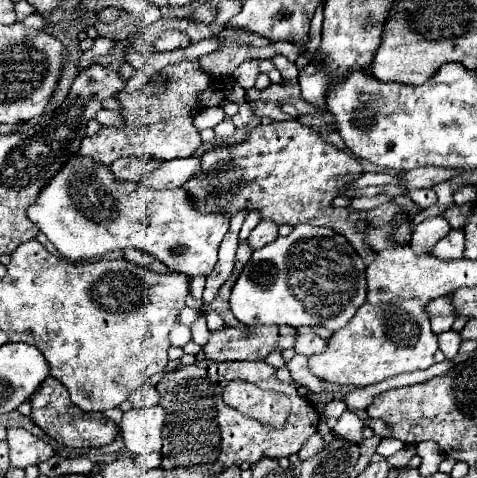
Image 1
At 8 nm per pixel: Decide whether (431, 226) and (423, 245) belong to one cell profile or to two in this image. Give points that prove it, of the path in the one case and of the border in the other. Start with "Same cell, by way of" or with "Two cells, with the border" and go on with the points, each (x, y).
Same cell, by way of (422, 236)

